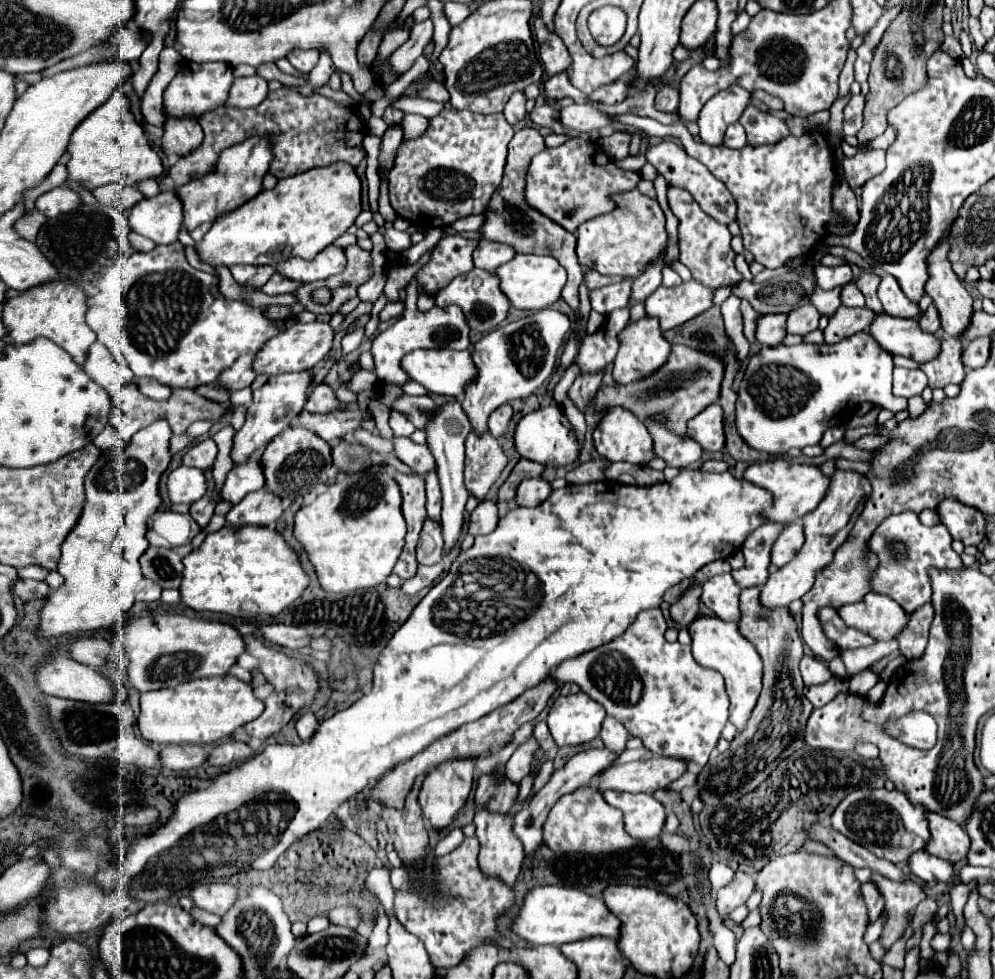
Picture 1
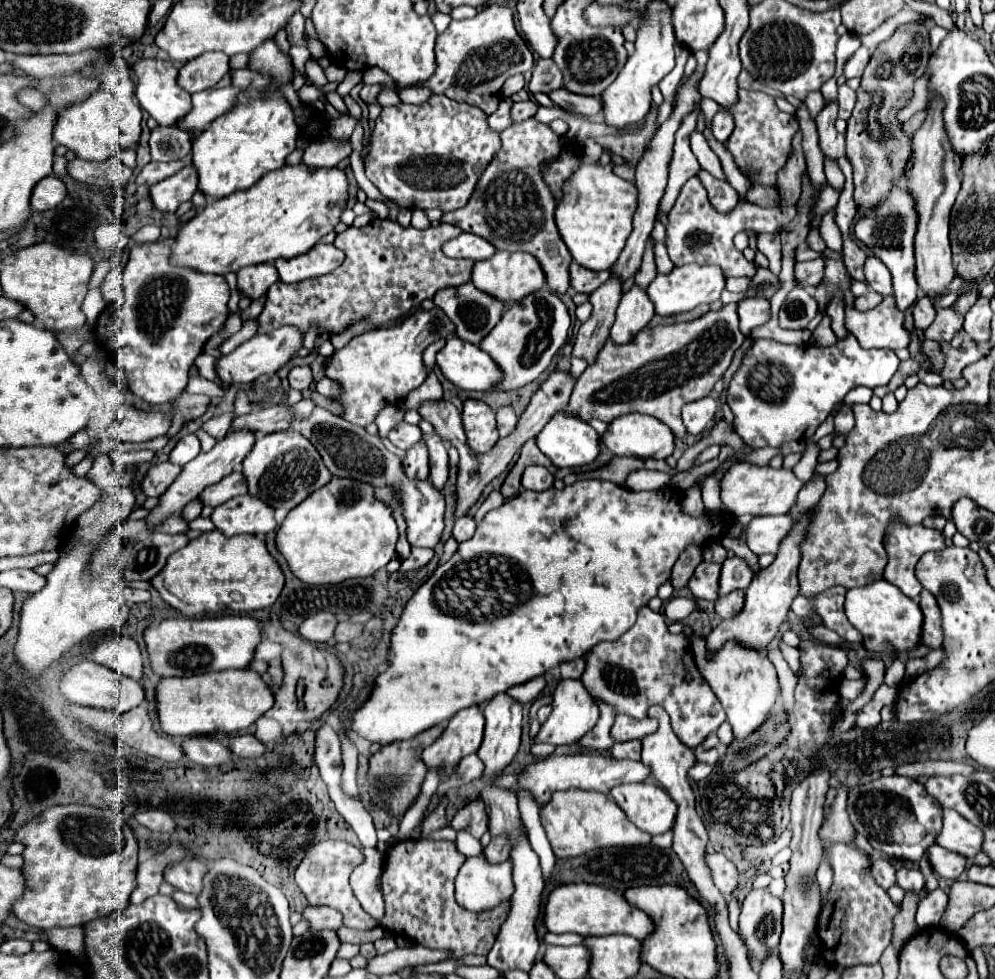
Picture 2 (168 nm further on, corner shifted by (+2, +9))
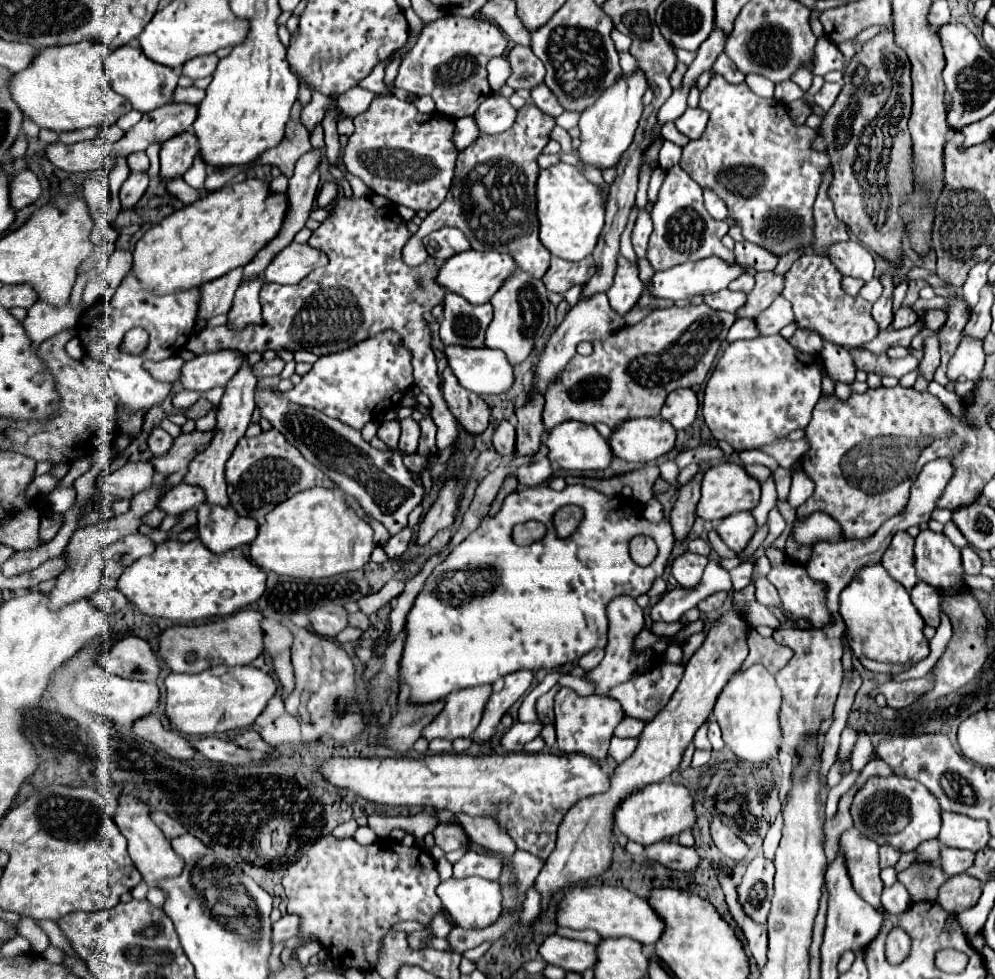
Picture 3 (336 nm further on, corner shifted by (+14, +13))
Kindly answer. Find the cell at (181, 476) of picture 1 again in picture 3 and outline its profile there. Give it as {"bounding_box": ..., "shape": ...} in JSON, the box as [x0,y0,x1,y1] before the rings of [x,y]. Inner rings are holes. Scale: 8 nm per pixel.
{"bounding_box":[96,461,154,499],"shape":[[[138,461],[138,463],[126,463],[124,467],[112,471],[102,481],[98,481],[96,489],[106,497],[132,499],[136,493],[150,487],[152,481],[154,481],[152,465],[146,461]]]}

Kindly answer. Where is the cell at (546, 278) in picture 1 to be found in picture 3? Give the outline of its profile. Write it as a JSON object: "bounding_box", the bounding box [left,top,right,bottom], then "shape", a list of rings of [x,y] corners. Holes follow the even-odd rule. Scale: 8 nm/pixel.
{"bounding_box":[436,249,518,305],"shape":[[[468,249],[444,261],[444,265],[438,271],[436,283],[444,287],[448,293],[456,293],[464,297],[472,305],[482,305],[482,303],[488,303],[490,297],[496,293],[496,289],[500,289],[500,285],[506,281],[506,277],[510,277],[516,271],[518,271],[516,263],[512,261],[512,257],[508,257],[508,253],[496,253],[496,251],[480,253],[480,251]]]}

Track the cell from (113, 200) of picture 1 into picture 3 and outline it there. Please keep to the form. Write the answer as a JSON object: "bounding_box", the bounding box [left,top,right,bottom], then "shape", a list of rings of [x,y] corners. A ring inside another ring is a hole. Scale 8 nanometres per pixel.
{"bounding_box":[44,137,108,173],"shape":[[[96,137],[92,141],[80,141],[74,145],[64,145],[60,141],[44,147],[46,157],[62,171],[78,173],[92,171],[96,165],[102,165],[108,157],[108,145],[104,139]]]}

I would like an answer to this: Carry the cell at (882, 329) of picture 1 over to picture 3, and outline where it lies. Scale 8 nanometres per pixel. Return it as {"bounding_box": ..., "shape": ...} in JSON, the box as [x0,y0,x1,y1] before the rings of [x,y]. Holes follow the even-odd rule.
{"bounding_box":[780,255,878,349],"shape":[[[800,255],[784,275],[784,289],[780,295],[792,303],[796,327],[814,331],[824,341],[836,343],[844,349],[854,349],[878,335],[876,321],[872,321],[870,315],[872,303],[862,297],[846,295],[840,287],[840,271],[824,255]]]}

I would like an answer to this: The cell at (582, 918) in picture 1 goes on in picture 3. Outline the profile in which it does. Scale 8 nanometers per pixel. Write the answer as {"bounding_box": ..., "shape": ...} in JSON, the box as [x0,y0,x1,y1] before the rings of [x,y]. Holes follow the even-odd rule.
{"bounding_box":[558,887,664,945],"shape":[[[570,887],[566,897],[560,901],[558,925],[570,929],[594,929],[604,939],[608,937],[630,937],[642,945],[654,945],[664,933],[662,917],[652,909],[652,905],[622,887]]]}

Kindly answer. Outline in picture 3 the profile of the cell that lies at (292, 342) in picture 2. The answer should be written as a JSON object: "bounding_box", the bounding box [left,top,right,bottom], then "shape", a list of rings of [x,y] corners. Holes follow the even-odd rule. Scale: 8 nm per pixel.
{"bounding_box":[180,349,242,391],"shape":[[[220,349],[216,353],[204,353],[184,363],[180,369],[180,383],[190,391],[208,391],[212,387],[224,387],[230,377],[240,369],[242,355],[232,349]]]}

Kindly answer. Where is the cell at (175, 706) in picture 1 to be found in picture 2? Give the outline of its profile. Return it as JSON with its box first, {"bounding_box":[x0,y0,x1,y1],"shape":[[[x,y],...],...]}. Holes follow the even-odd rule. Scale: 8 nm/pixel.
{"bounding_box":[156,669,274,737],"shape":[[[228,669],[228,671],[208,671],[192,677],[168,677],[160,679],[156,685],[156,713],[160,729],[170,737],[194,737],[194,735],[210,735],[216,731],[232,733],[250,727],[258,717],[266,713],[274,703],[274,697],[268,685],[260,679],[258,673],[250,669]]]}

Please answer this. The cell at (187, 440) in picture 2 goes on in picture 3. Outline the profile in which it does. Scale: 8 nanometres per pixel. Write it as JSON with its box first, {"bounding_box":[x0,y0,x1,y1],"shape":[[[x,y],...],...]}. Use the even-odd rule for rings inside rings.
{"bounding_box":[148,427,172,455],"shape":[[[154,427],[154,429],[150,431],[150,435],[148,435],[148,447],[150,447],[150,451],[152,451],[154,455],[166,453],[166,451],[170,449],[170,445],[172,445],[172,437],[170,437],[164,429]]]}

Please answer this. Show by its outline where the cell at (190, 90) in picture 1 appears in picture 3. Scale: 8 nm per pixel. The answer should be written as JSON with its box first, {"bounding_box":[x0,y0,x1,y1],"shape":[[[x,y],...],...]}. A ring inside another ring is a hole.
{"bounding_box":[182,55,218,79],"shape":[[[208,55],[208,57],[196,57],[184,65],[182,73],[188,75],[190,79],[200,79],[200,77],[210,77],[216,71],[218,65],[218,55]]]}

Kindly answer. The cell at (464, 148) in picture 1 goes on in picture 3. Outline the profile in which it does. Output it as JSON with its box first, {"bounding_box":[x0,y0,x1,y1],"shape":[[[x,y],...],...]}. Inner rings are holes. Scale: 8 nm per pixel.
{"bounding_box":[344,97,458,213],"shape":[[[376,97],[368,111],[354,117],[354,125],[356,131],[348,137],[344,149],[344,165],[352,175],[360,177],[374,193],[414,211],[424,209],[430,213],[444,201],[458,155],[450,141],[454,123],[446,115],[424,115],[410,101]],[[370,155],[374,157],[374,163],[378,163],[374,165],[374,173],[370,171]]]}

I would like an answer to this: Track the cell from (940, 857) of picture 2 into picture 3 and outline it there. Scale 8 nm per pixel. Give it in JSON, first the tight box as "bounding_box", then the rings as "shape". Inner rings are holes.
{"bounding_box":[942,847,976,877],"shape":[[[942,847],[942,869],[948,877],[966,873],[974,865],[974,859],[976,859],[976,853],[972,851]]]}

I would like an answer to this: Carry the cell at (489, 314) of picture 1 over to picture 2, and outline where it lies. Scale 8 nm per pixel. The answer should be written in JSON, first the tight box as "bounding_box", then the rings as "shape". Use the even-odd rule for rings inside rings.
{"bounding_box":[434,281,504,345],"shape":[[[472,281],[458,289],[440,289],[434,303],[456,321],[456,337],[478,345],[500,321],[504,305],[490,293],[474,287]]]}

